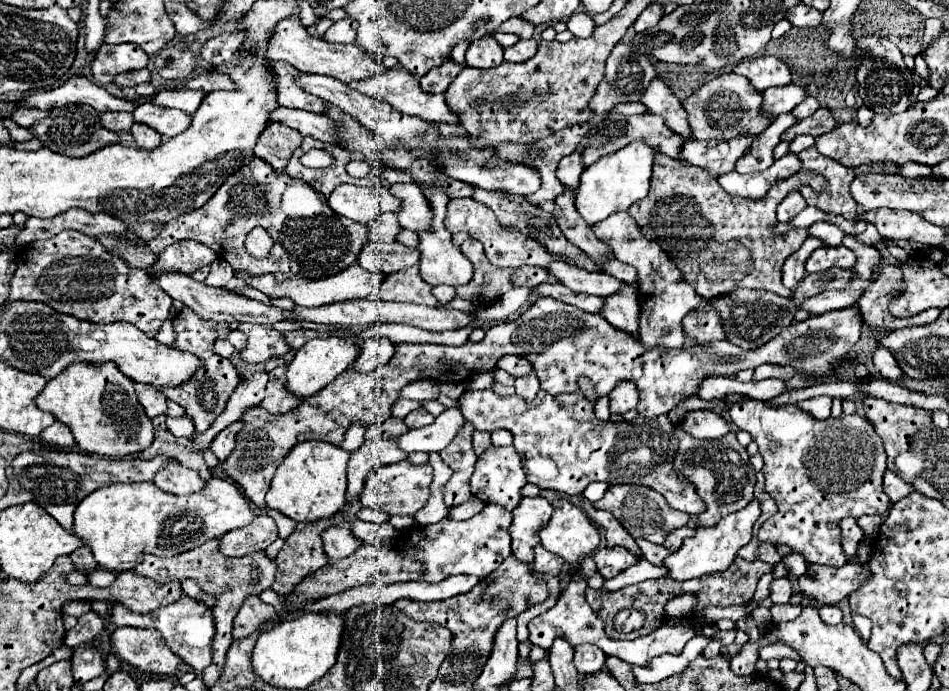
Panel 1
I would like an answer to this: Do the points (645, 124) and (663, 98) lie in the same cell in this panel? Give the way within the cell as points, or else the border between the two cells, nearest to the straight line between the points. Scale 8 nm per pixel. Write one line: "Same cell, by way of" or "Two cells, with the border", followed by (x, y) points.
Two cells, with the border (646, 112), (653, 115), (660, 115), (661, 117), (663, 117), (665, 123), (675, 133), (678, 133), (681, 137), (684, 137), (686, 140)

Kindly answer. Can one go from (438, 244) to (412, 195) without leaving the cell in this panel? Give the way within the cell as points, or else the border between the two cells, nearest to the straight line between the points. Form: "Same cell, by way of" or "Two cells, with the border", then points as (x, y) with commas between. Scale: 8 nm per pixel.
Two cells, with the border (418, 232), (432, 231), (432, 220), (434, 217), (434, 210), (431, 209), (430, 201), (427, 199), (426, 194), (423, 193), (421, 186)

